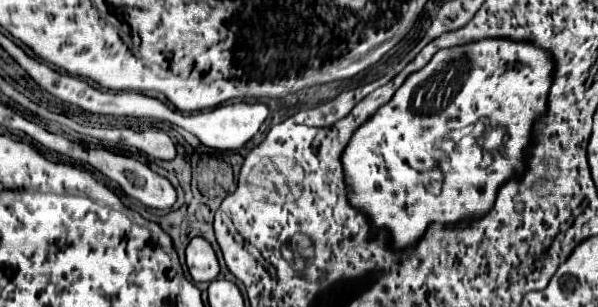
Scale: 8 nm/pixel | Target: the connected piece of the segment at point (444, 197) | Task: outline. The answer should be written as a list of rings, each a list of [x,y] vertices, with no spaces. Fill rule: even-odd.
[[[491,36],[491,38],[481,38],[473,40],[467,44],[457,44],[453,48],[441,48],[427,64],[425,68],[413,72],[407,76],[405,84],[395,92],[395,96],[389,100],[389,104],[383,104],[365,124],[361,124],[349,144],[345,146],[341,154],[341,164],[343,164],[343,174],[345,174],[345,186],[347,186],[347,200],[349,204],[365,214],[369,226],[371,226],[371,236],[377,236],[381,230],[387,230],[389,234],[389,244],[393,250],[405,250],[405,248],[415,248],[419,240],[425,236],[425,228],[431,224],[439,222],[443,226],[449,224],[459,224],[459,222],[475,222],[483,218],[497,200],[497,192],[503,184],[507,184],[511,178],[521,180],[525,174],[525,166],[529,166],[529,148],[533,144],[533,128],[541,116],[547,114],[547,100],[549,100],[549,90],[555,80],[555,56],[551,50],[545,50],[541,46],[535,46],[531,40],[511,40],[507,36]],[[491,154],[493,160],[491,164],[483,164],[483,156]]]

